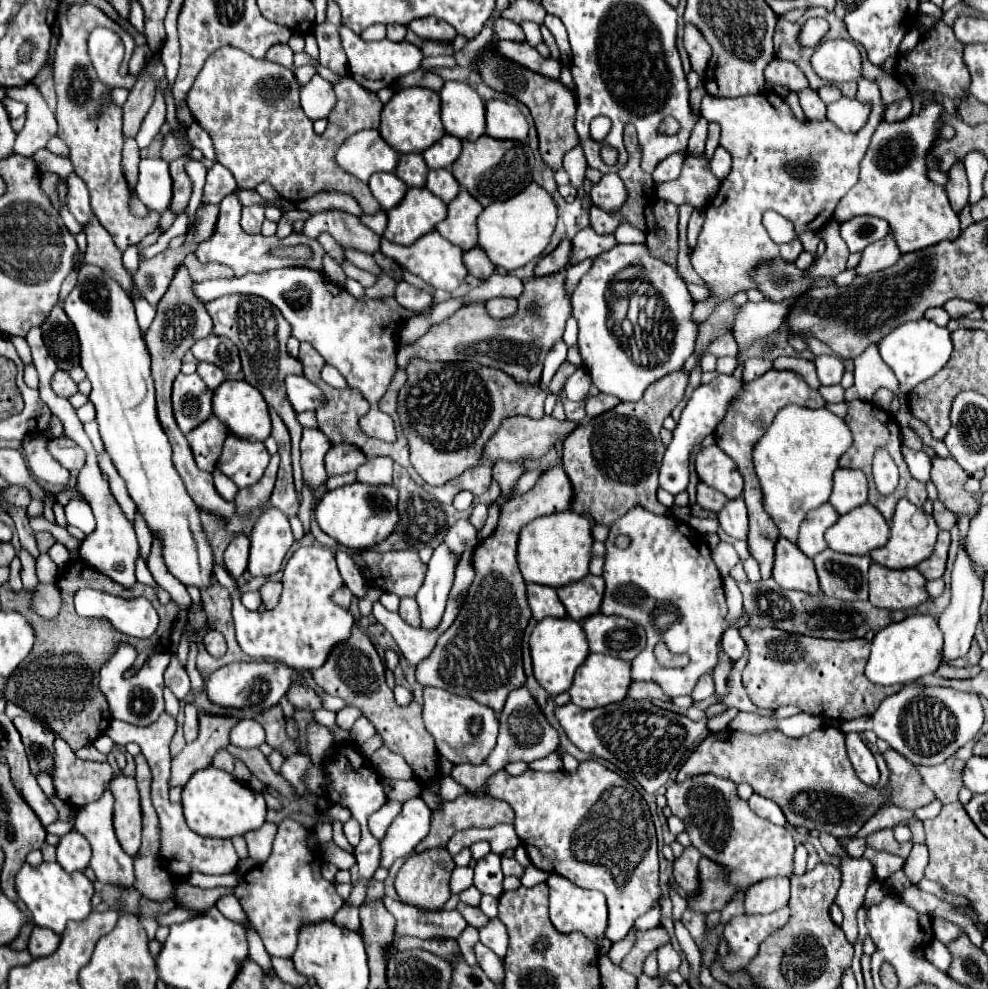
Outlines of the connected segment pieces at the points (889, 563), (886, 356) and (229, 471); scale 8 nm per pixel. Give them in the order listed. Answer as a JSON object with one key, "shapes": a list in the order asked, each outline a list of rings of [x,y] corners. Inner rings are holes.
{"shapes":[[[[900,499],[894,511],[894,517],[890,521],[890,539],[884,547],[874,549],[870,555],[876,563],[888,567],[888,569],[908,569],[908,567],[916,567],[920,561],[924,561],[926,557],[930,557],[934,545],[936,545],[936,535],[938,535],[938,525],[932,519],[932,515],[924,513],[922,509],[918,509],[916,505],[912,505],[906,499]]],[[[920,319],[920,321],[910,321],[910,323],[898,325],[896,329],[892,329],[892,333],[888,333],[880,341],[878,347],[880,347],[882,361],[894,371],[894,375],[900,383],[900,391],[908,393],[918,383],[926,381],[928,377],[938,373],[948,363],[954,345],[950,339],[950,331],[946,327],[938,327],[932,321]]],[[[228,435],[218,459],[218,469],[242,489],[252,487],[262,479],[268,461],[270,453],[266,451],[264,443]]]]}

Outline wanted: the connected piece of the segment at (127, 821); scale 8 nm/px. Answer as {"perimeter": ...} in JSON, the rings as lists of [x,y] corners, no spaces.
{"perimeter":[[[118,775],[110,783],[110,789],[112,789],[112,795],[116,799],[116,803],[114,803],[114,831],[116,831],[116,837],[122,845],[122,849],[128,855],[136,855],[138,849],[140,849],[140,833],[142,833],[142,813],[140,813],[140,797],[138,797],[136,779],[126,777],[126,775]]]}

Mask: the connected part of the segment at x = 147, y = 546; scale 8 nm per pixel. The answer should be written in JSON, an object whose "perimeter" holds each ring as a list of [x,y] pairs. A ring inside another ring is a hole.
{"perimeter":[[[136,515],[134,531],[136,531],[138,543],[140,543],[140,555],[146,561],[152,547],[152,533],[150,533],[150,529],[146,527],[146,523],[144,523],[144,519],[140,515]]]}

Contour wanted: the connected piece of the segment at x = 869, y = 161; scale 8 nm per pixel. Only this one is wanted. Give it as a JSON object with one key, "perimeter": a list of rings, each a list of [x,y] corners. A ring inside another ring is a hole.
{"perimeter":[[[932,101],[922,105],[922,109],[918,113],[912,113],[906,121],[882,121],[878,125],[860,165],[858,185],[854,185],[848,195],[842,197],[834,211],[836,221],[842,223],[854,215],[882,217],[888,221],[900,253],[926,249],[960,235],[958,215],[948,203],[946,189],[934,185],[926,175],[926,157],[940,135],[940,127],[944,125],[944,111],[946,109],[940,101]]]}

